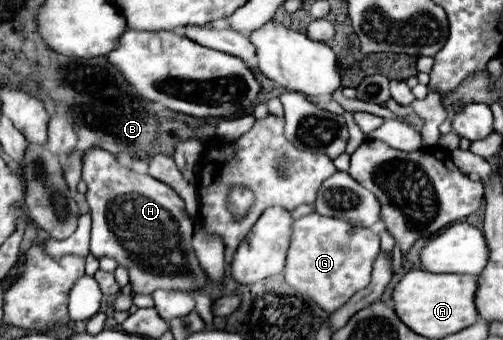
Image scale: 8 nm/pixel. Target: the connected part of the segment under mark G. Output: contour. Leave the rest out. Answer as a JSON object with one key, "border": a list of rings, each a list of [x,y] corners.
{"border":[[[316,211],[294,221],[286,253],[284,279],[298,293],[310,297],[326,313],[340,309],[356,291],[370,283],[372,265],[380,253],[380,237],[374,229],[324,217]]]}

